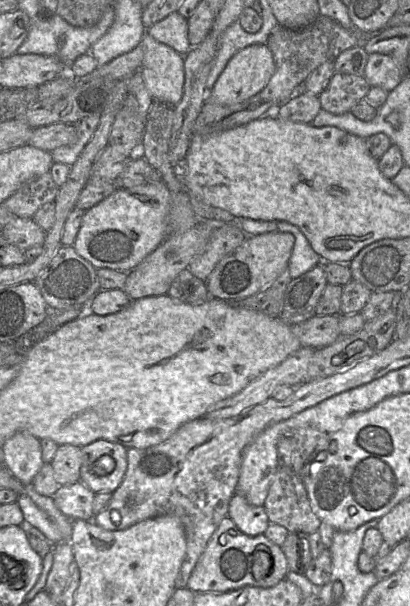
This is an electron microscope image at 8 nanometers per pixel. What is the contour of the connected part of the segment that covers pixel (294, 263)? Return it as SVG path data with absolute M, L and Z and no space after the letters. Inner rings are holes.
M286 221L275 222L277 222L280 232L288 232L295 237L295 244L288 263L288 269L292 279L300 277L302 274L323 262L297 226Z

